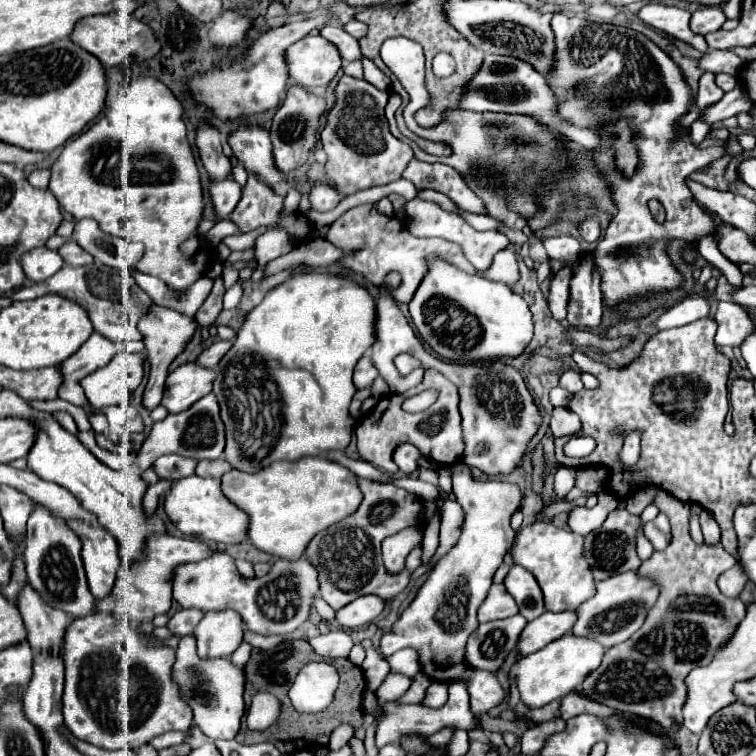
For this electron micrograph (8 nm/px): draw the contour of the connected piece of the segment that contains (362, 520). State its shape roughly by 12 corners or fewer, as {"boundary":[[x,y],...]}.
{"boundary":[[363,479],[363,503],[305,551],[321,595],[341,609],[395,597],[421,565],[415,547],[395,577],[381,541],[421,529],[423,501]]}

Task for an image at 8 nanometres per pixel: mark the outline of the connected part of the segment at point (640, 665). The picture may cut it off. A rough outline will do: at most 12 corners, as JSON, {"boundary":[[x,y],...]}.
{"boundary":[[665,491],[671,543],[639,567],[661,585],[643,627],[579,693],[663,729],[683,679],[745,617],[717,579],[737,559],[689,535]]}

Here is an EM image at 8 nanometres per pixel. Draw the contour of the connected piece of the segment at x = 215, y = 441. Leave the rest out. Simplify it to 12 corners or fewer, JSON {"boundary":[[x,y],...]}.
{"boundary":[[213,393],[157,421],[137,453],[217,459],[225,449]]}

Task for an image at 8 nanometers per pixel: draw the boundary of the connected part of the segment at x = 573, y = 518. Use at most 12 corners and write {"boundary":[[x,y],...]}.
{"boundary":[[601,491],[593,509],[569,513],[569,527],[579,535],[599,529],[619,505],[617,497]]}

